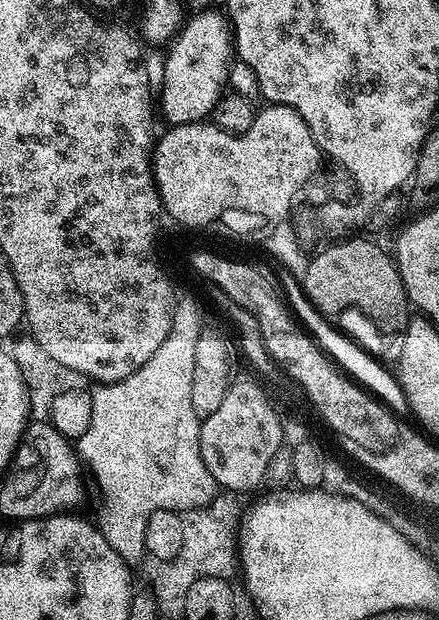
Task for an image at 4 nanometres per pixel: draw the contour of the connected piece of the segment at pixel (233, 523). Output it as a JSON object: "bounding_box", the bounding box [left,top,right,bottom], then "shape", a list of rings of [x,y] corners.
{"bounding_box":[174,491,249,580],"shape":[[[223,491],[204,509],[190,510],[183,524],[182,548],[174,561],[179,565],[189,565],[189,573],[195,573],[198,578],[210,575],[234,580],[233,577],[240,572],[240,526],[249,499],[248,494]]]}

